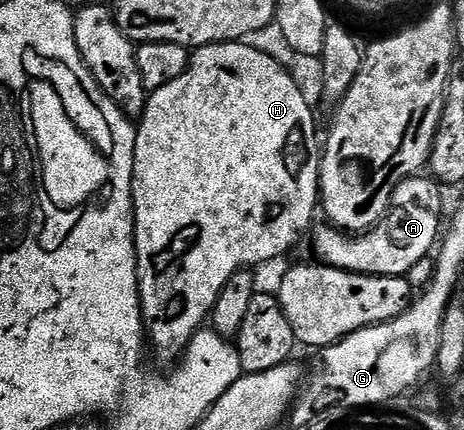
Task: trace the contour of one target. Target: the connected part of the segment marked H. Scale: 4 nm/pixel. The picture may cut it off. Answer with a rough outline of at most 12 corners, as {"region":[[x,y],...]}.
{"region":[[199,46],[134,135],[138,295],[177,359],[316,214],[314,110]]}

